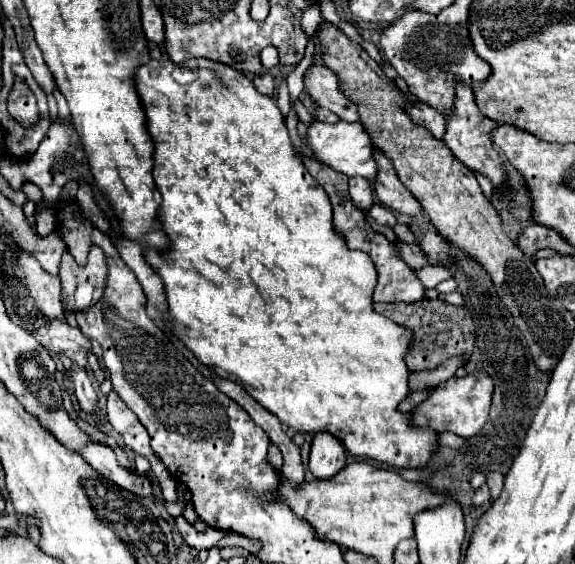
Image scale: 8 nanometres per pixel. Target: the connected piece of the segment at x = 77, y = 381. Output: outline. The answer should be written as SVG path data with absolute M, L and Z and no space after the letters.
M73 366L73 386L75 386L75 398L81 406L83 412L87 414L95 414L95 408L97 408L97 390L93 388L93 382L89 380L87 372L79 366Z

